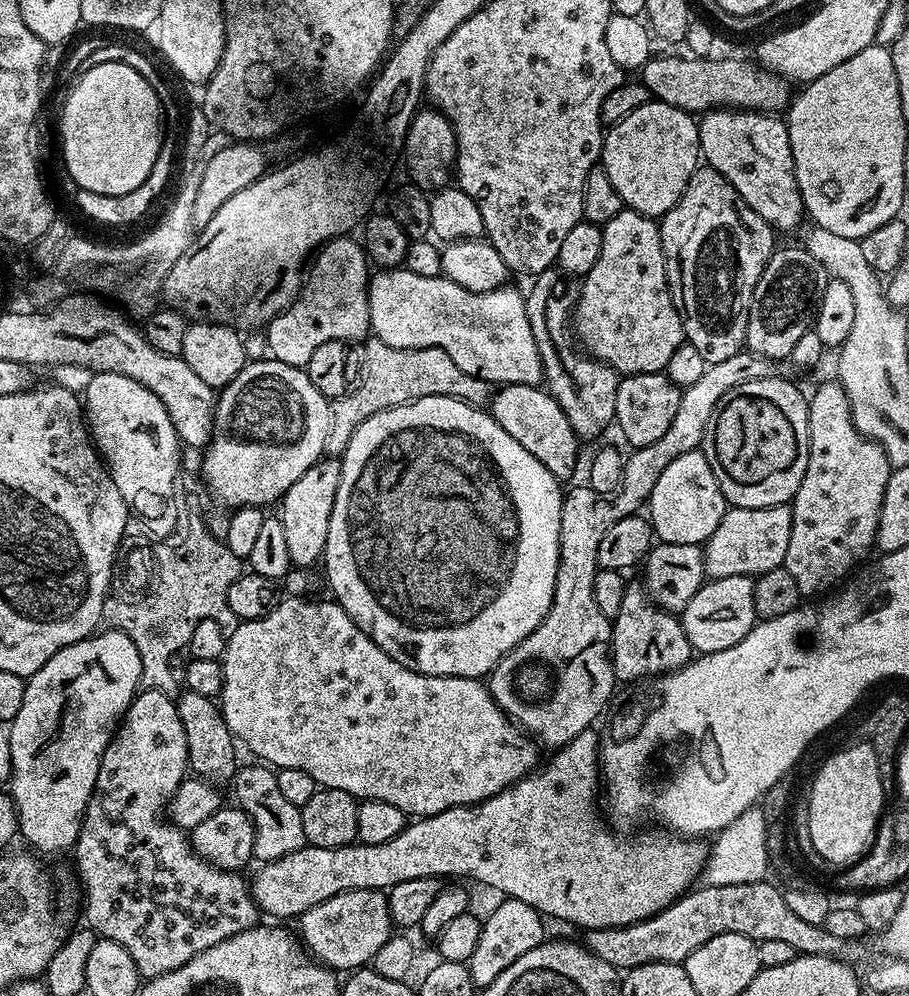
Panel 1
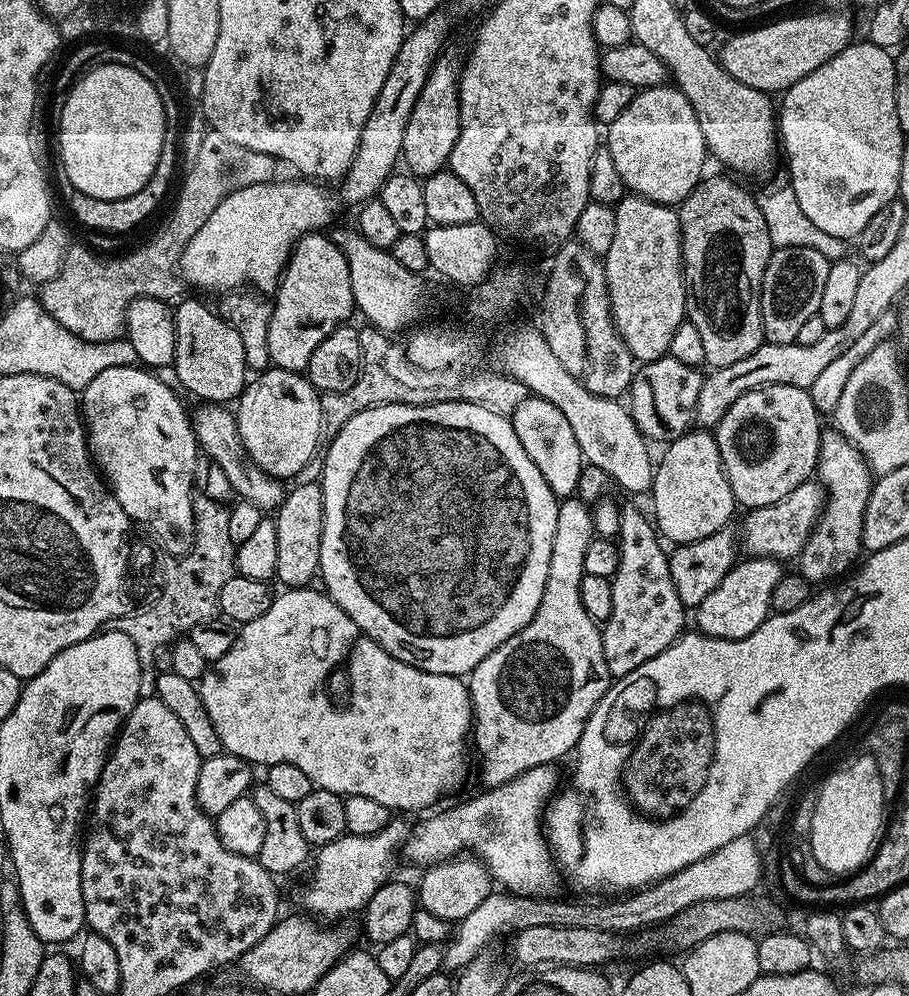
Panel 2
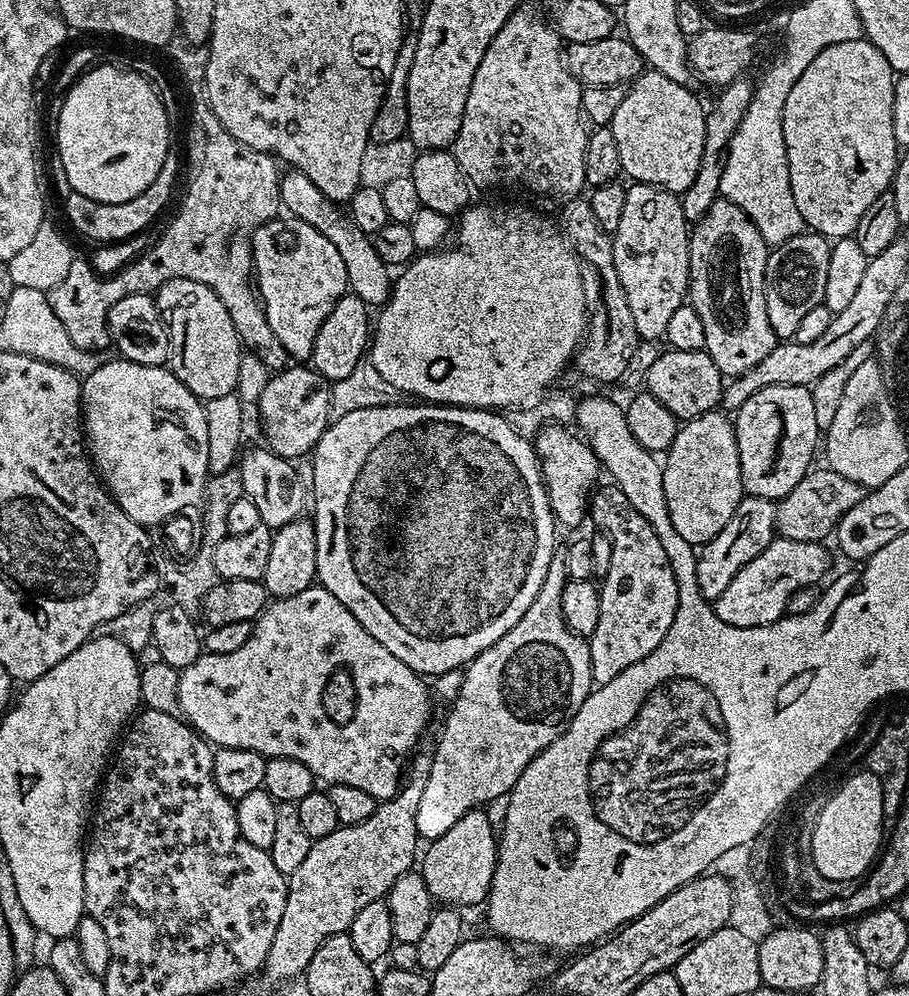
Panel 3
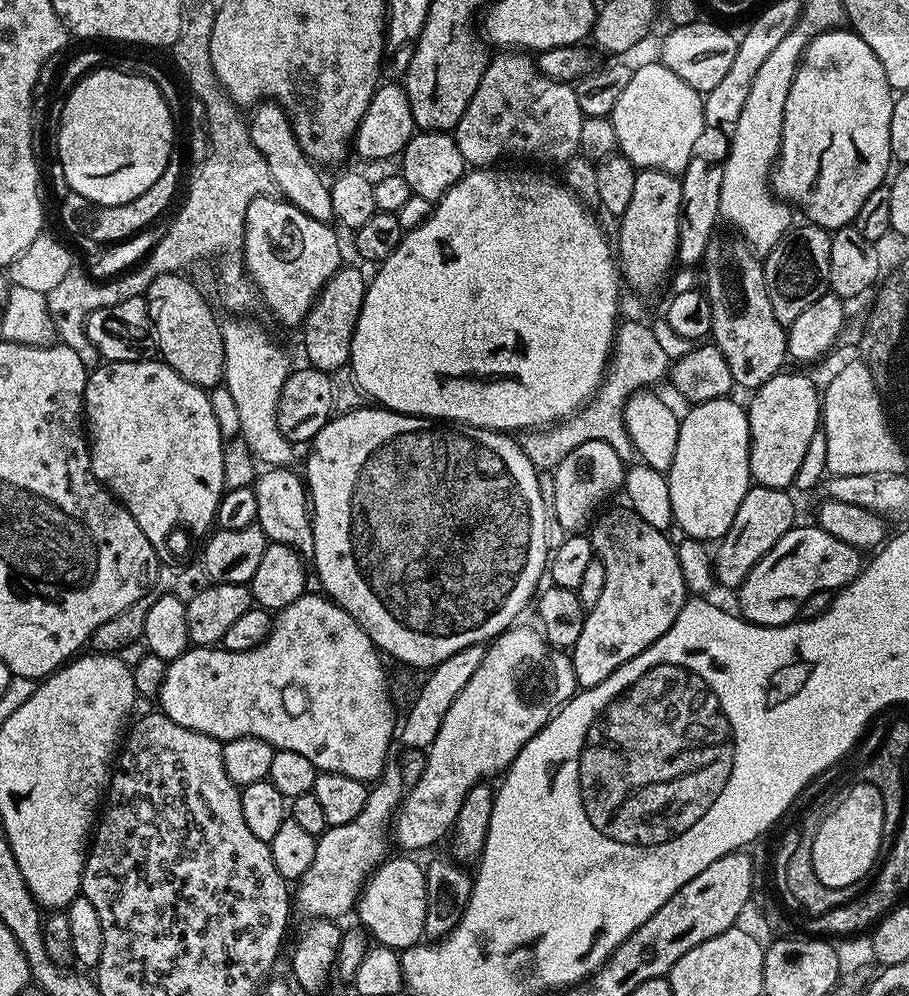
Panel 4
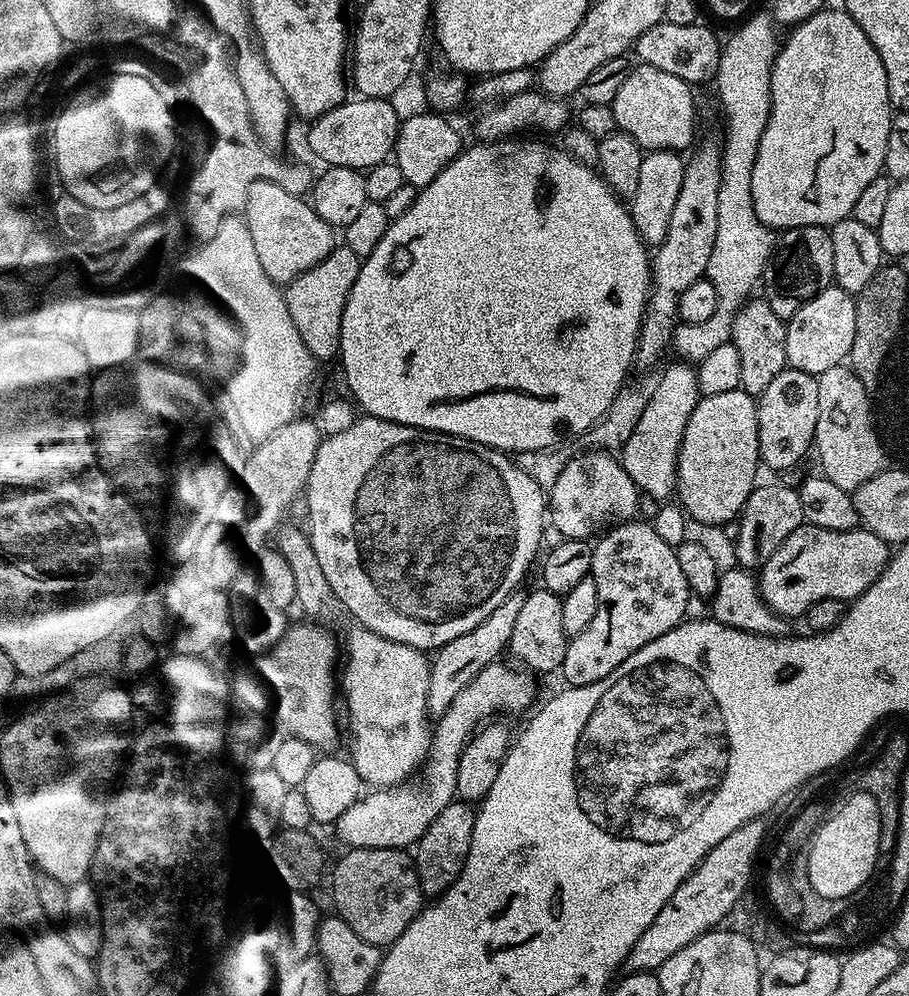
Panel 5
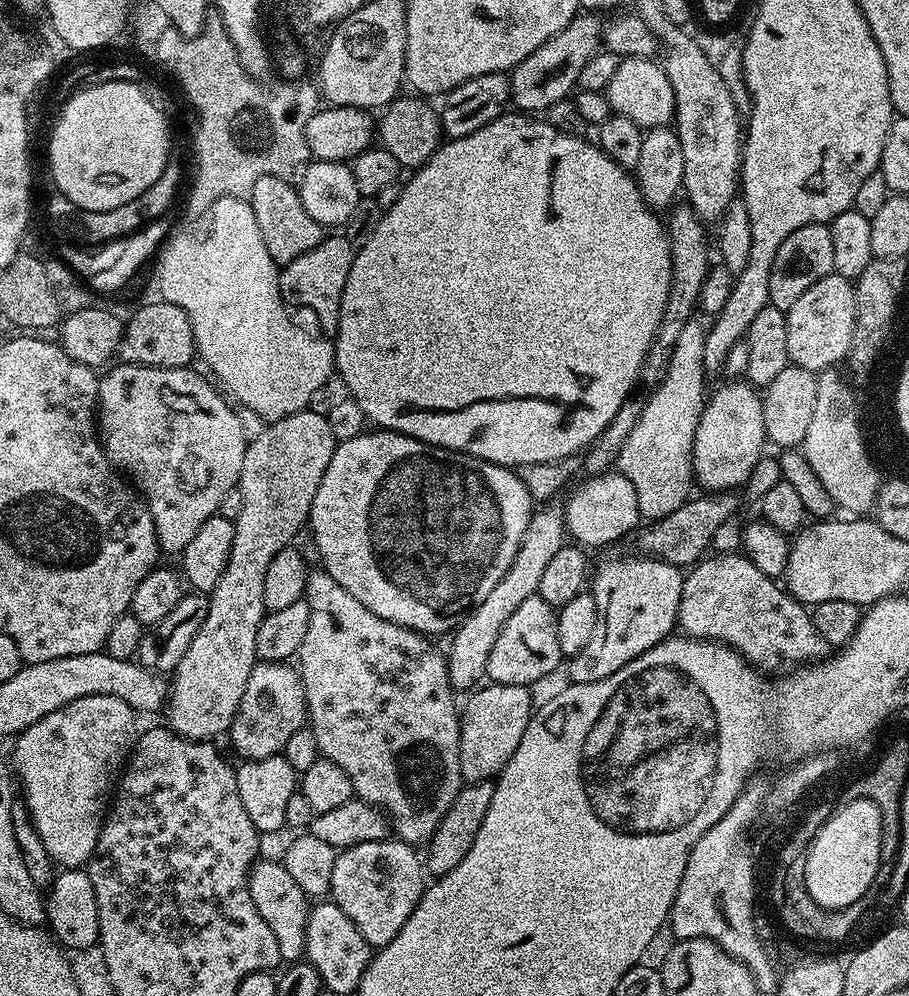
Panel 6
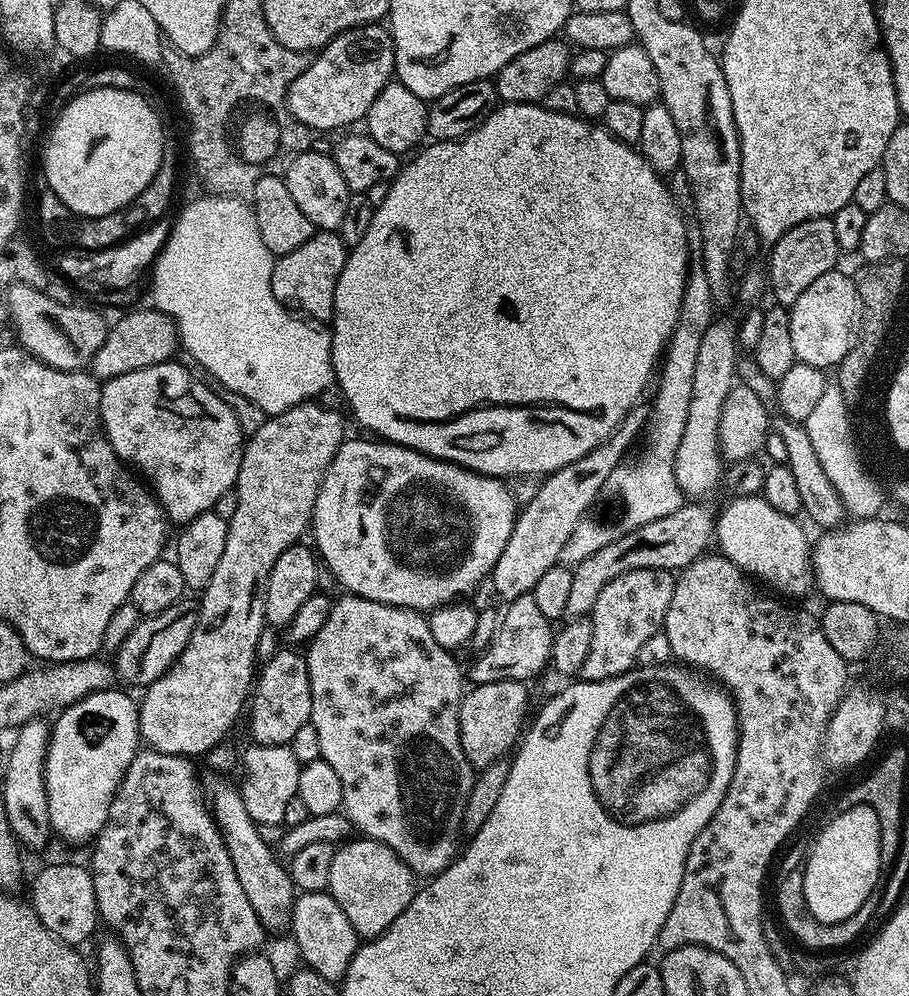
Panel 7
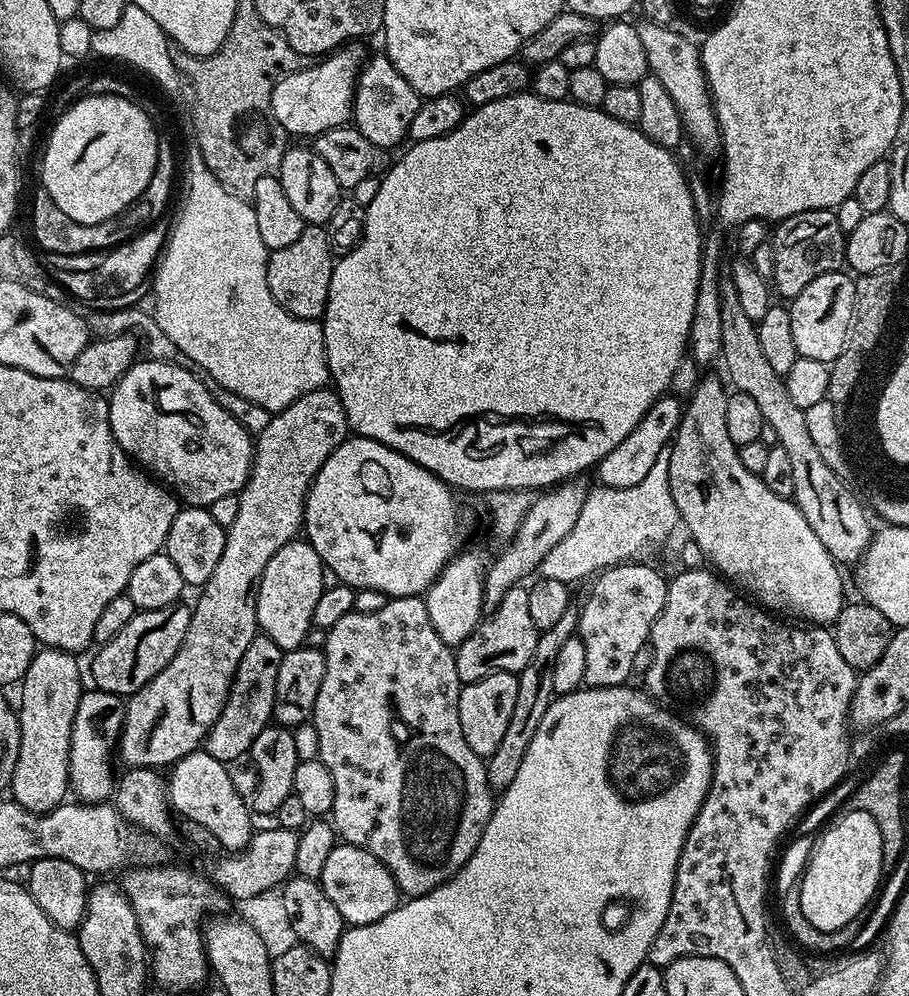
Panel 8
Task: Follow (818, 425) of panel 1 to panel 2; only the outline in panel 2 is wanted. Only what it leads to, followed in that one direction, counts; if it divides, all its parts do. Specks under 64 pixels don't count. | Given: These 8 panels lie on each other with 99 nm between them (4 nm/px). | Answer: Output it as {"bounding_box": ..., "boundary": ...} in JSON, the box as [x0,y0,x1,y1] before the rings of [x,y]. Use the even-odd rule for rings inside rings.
{"bounding_box":[798,430,874,586],"boundary":[[[824,430],[820,433],[820,453],[814,476],[826,499],[810,538],[806,538],[806,546],[800,551],[798,571],[809,584],[820,586],[843,577],[861,559],[862,522],[866,502],[872,493],[874,473],[864,461],[863,454],[841,432]]]}

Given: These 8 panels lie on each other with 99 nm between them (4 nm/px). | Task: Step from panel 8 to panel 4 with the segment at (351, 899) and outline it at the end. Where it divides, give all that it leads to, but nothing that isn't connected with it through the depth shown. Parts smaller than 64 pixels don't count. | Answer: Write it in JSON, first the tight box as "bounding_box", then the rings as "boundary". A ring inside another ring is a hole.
{"bounding_box":[354,854,427,950],"boundary":[[[396,854],[373,869],[354,907],[363,931],[377,945],[406,950],[420,944],[426,926],[427,878],[422,864],[408,854]]]}

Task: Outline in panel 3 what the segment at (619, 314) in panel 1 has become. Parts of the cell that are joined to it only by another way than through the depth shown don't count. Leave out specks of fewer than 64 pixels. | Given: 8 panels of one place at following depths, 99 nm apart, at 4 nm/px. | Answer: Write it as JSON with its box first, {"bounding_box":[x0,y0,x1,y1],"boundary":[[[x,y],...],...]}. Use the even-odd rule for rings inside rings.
{"bounding_box":[612,183,690,341],"boundary":[[[629,183],[626,187],[626,206],[622,206],[622,219],[618,230],[612,236],[614,250],[614,270],[618,270],[618,282],[626,290],[626,302],[630,302],[630,314],[634,314],[634,326],[641,341],[660,340],[666,334],[666,326],[678,306],[686,302],[688,295],[688,237],[690,221],[683,214],[681,197],[674,192],[667,192],[653,184]]]}

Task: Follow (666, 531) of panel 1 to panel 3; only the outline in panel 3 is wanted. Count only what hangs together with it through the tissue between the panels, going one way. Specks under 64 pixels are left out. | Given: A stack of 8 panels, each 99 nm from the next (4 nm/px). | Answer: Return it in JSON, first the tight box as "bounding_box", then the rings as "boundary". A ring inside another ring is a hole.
{"bounding_box":[662,410,746,546],"boundary":[[[713,410],[681,423],[662,460],[670,522],[674,522],[674,530],[694,546],[710,542],[710,538],[734,518],[738,502],[746,495],[738,462],[736,430],[733,421],[723,414]]]}

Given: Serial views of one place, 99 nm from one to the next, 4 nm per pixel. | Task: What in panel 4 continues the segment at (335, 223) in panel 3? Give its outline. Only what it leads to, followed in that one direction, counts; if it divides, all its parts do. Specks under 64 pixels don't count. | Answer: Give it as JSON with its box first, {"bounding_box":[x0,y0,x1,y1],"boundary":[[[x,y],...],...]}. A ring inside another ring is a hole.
{"bounding_box":[248,102,334,222],"boundary":[[[261,102],[251,109],[252,116],[248,120],[248,133],[258,146],[262,158],[266,158],[266,166],[270,170],[275,191],[289,204],[298,206],[302,214],[310,214],[310,218],[328,222],[334,217],[334,205],[330,202],[330,184],[320,177],[321,169],[317,167],[296,141],[292,123],[279,104]]]}

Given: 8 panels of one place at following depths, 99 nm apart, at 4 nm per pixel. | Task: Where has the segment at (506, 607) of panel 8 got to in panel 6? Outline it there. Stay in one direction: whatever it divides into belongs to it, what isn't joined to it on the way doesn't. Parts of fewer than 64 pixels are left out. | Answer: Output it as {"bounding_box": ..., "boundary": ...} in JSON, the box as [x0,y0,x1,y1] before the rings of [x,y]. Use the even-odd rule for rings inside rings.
{"bounding_box":[485,594,562,686],"boundary":[[[538,594],[526,598],[518,606],[502,626],[497,642],[490,651],[485,670],[491,683],[506,686],[536,686],[539,680],[546,679],[560,663],[562,664],[556,613],[557,609],[549,606]]]}

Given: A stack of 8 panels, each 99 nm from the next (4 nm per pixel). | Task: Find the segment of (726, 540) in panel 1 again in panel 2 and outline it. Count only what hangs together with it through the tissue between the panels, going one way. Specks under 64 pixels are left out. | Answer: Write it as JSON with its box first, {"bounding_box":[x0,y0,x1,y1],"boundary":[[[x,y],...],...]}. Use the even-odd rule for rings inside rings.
{"bounding_box":[742,479,824,562],"boundary":[[[815,479],[807,480],[798,490],[790,490],[786,498],[778,498],[770,506],[751,509],[744,520],[744,532],[742,528],[742,548],[749,557],[770,556],[774,560],[787,562],[795,561],[799,557],[802,546],[806,546],[806,538],[816,525],[816,519],[820,517],[820,511],[824,508],[823,488]]]}

